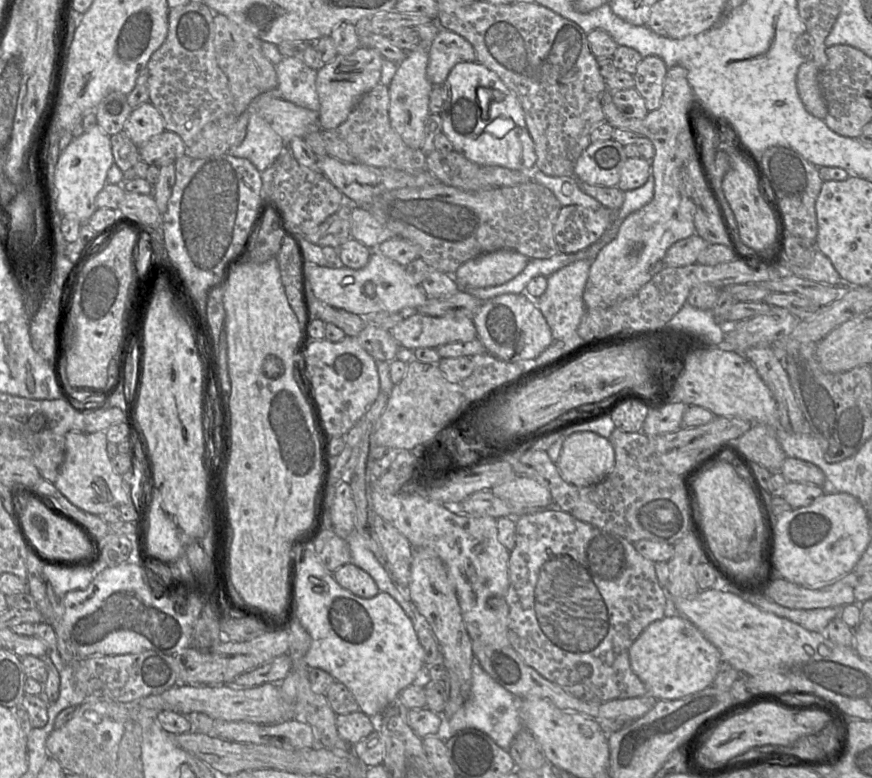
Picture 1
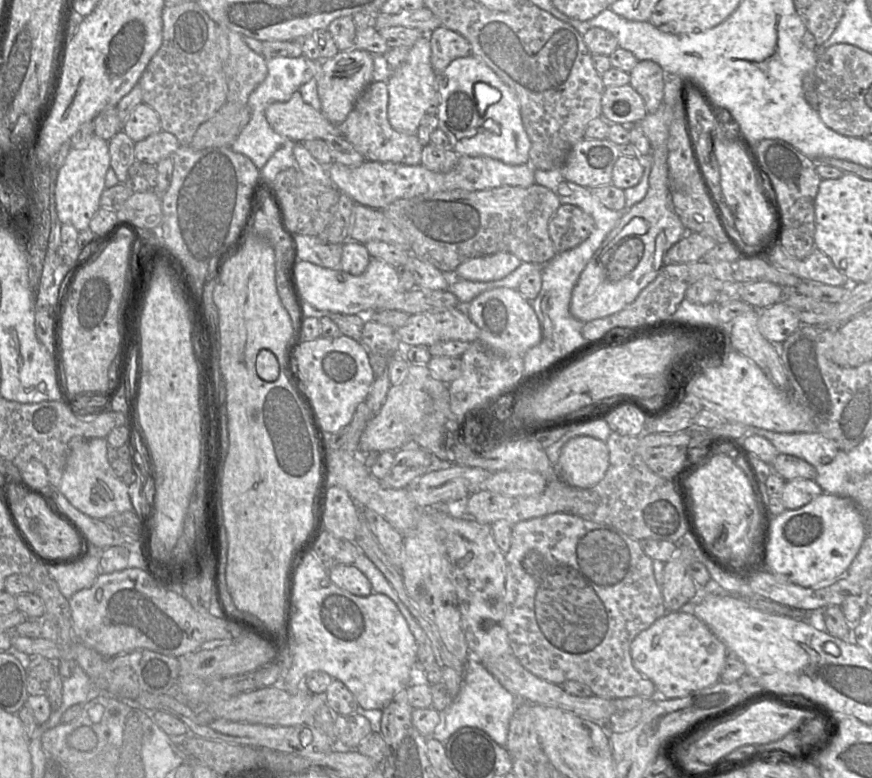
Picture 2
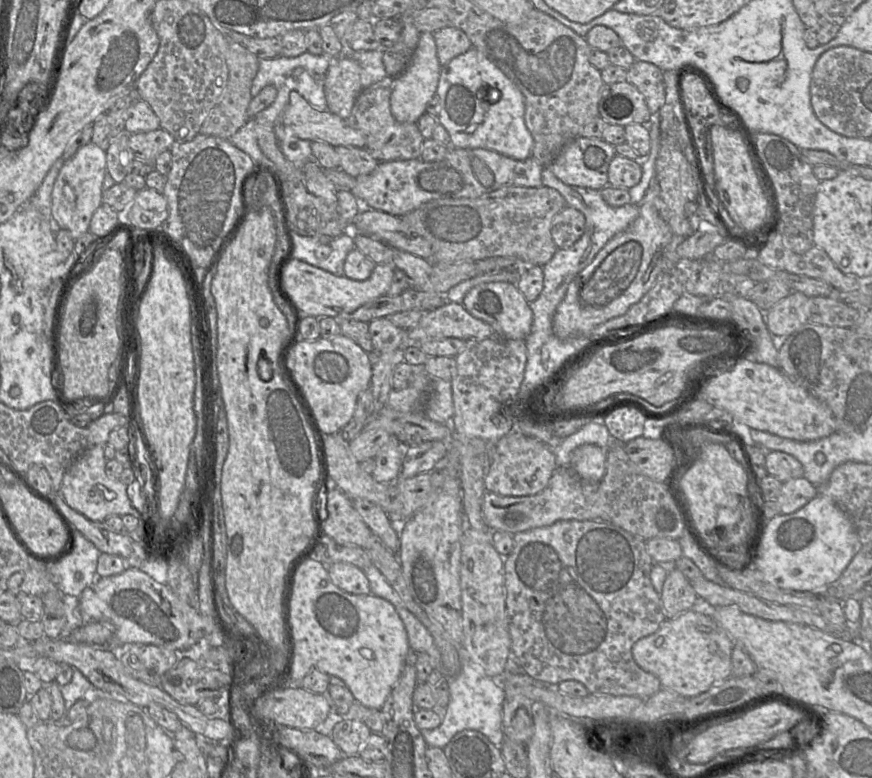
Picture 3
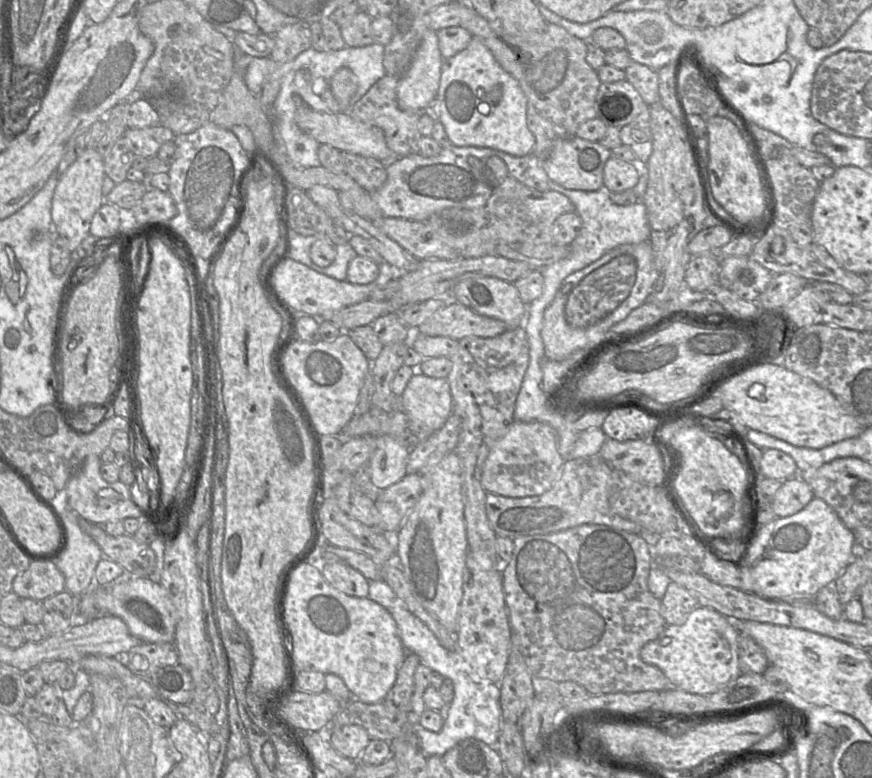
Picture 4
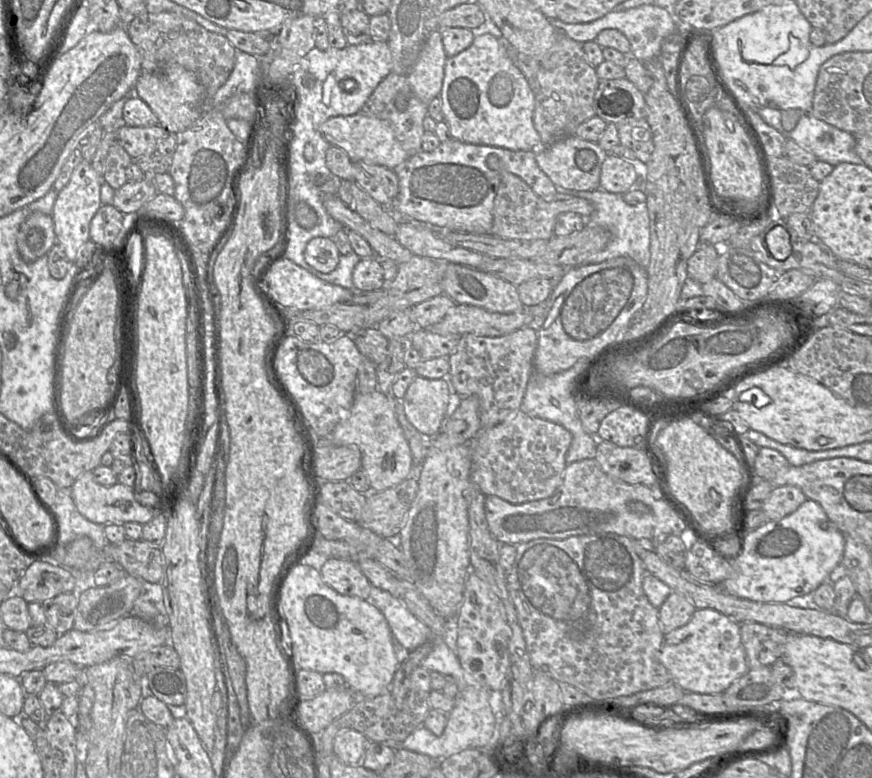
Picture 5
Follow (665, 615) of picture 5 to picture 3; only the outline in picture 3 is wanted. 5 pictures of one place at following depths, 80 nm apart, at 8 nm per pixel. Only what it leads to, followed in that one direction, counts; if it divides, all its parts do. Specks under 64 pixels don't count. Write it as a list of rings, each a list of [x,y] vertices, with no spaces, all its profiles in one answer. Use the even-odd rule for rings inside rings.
[[[673,567],[667,573],[660,598],[665,617],[670,619],[690,610],[697,599],[697,594],[690,580]]]

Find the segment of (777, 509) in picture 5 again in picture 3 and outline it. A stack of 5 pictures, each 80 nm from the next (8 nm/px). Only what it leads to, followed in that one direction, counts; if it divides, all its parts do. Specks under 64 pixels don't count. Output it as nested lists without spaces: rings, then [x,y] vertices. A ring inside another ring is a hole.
[[[805,477],[793,478],[782,483],[776,501],[781,514],[792,514],[818,494],[818,488]]]

